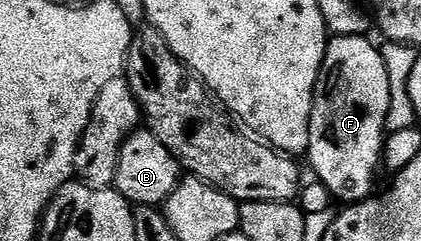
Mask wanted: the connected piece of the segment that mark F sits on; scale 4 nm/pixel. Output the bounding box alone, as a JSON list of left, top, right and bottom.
[305,35,391,204]

